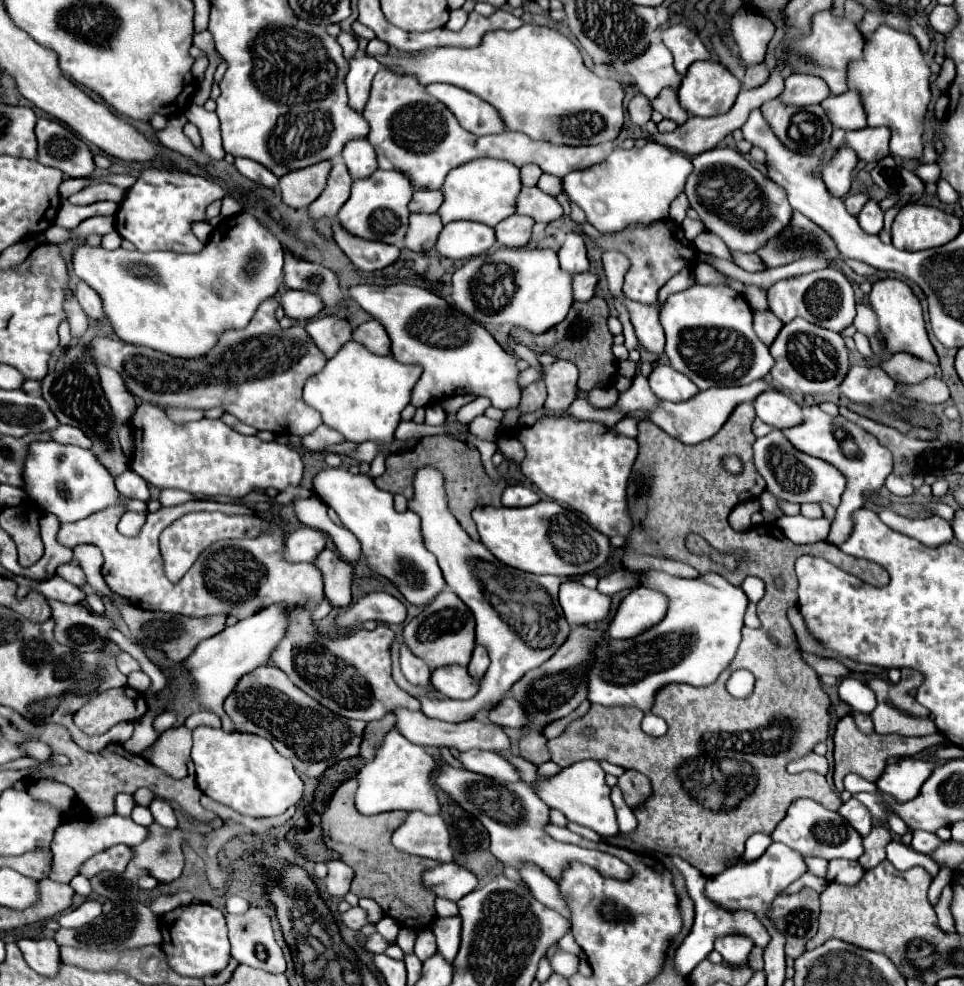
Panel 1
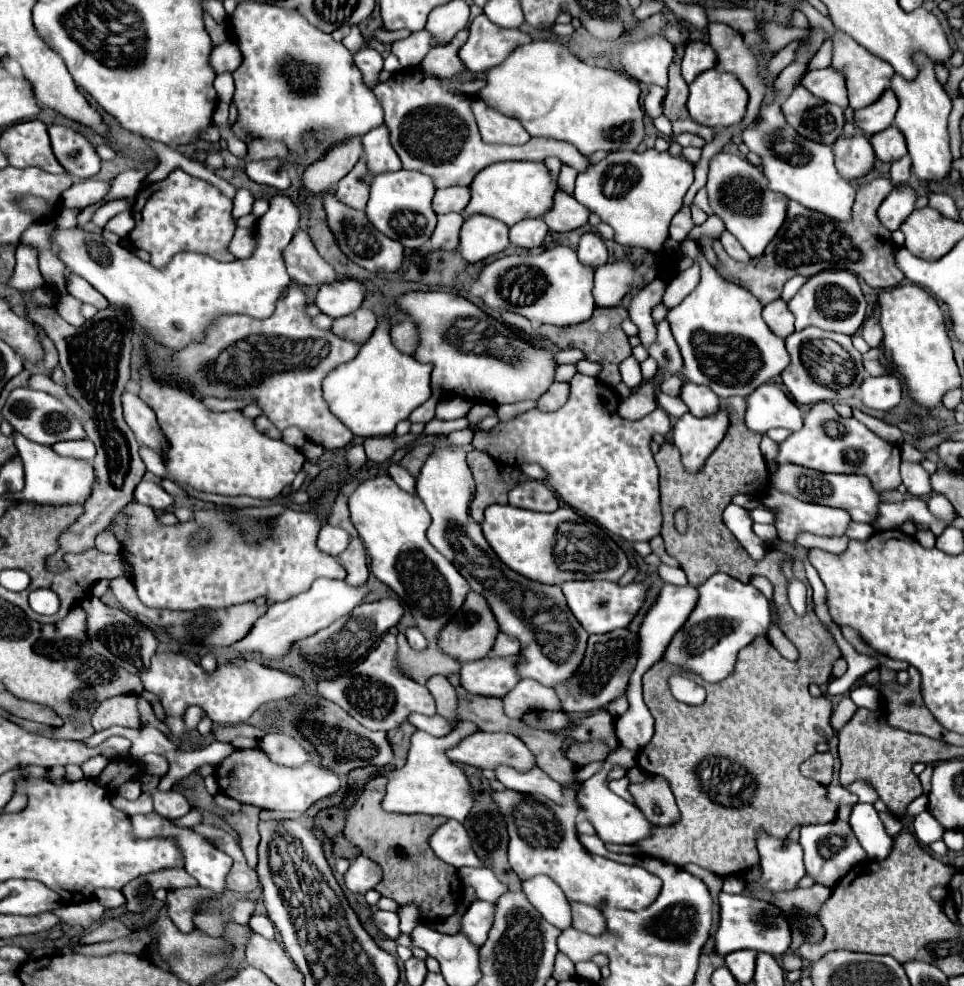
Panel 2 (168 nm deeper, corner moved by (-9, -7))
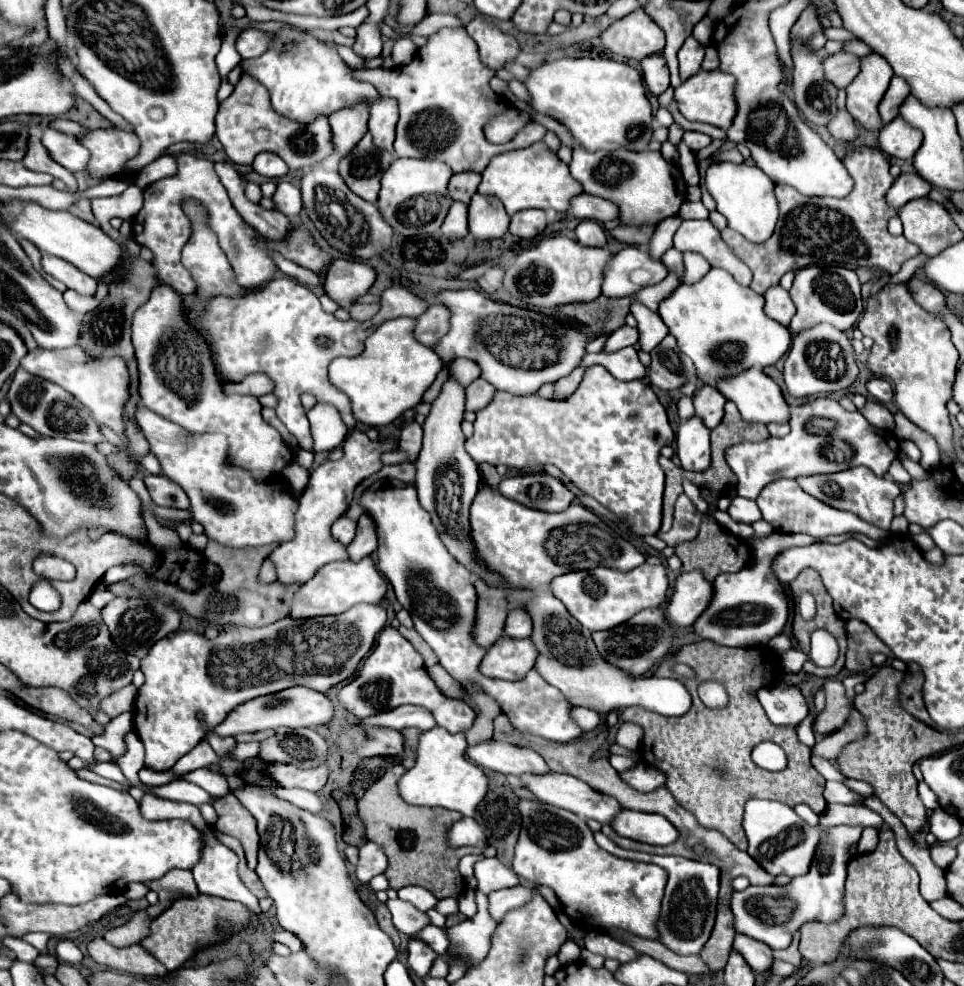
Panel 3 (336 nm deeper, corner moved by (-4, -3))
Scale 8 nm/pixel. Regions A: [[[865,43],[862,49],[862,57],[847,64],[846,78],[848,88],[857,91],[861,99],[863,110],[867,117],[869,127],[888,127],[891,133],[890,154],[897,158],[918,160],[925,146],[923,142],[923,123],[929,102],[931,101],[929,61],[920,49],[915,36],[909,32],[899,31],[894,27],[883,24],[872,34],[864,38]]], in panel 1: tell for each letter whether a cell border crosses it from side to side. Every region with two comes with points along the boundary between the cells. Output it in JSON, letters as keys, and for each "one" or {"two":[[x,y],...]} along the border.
{"A":"one"}

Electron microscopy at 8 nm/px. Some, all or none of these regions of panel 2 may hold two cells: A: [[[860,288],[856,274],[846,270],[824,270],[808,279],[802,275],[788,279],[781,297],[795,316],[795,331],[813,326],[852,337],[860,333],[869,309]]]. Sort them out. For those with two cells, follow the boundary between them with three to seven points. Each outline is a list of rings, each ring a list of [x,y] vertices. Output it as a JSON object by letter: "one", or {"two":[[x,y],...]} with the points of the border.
{"A":{"two":[[806,279],[796,291],[787,303]]}}

